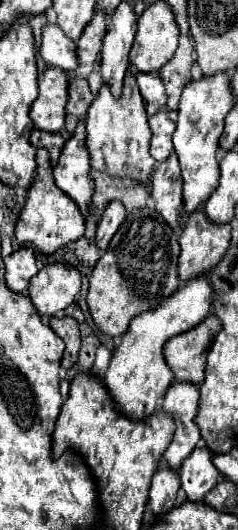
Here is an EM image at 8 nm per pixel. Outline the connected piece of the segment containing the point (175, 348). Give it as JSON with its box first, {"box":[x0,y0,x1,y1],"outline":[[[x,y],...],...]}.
{"box":[164,313,220,385],"outline":[[[210,313],[194,329],[176,335],[166,343],[164,355],[176,375],[176,381],[190,381],[194,385],[200,385],[204,381],[206,353],[212,345],[212,339],[220,331],[220,325],[220,319]]]}

